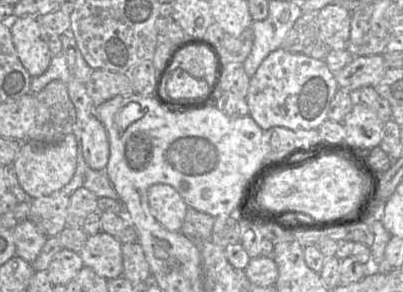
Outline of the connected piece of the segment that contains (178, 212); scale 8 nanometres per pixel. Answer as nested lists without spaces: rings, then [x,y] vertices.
[[[153,184],[147,195],[150,211],[157,221],[167,230],[179,232],[188,206],[178,191],[168,184]]]

